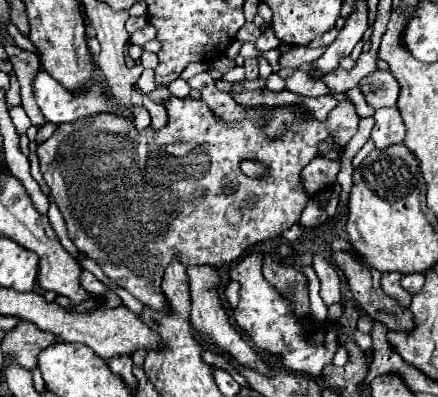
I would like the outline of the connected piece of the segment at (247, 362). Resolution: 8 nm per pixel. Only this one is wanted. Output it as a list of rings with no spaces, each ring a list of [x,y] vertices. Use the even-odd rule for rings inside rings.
[[[198,265],[198,267],[188,267],[186,275],[190,279],[190,297],[192,297],[190,321],[192,321],[192,327],[198,333],[202,333],[206,337],[206,341],[212,341],[218,347],[222,347],[224,351],[228,351],[240,365],[258,369],[258,371],[262,371],[262,373],[268,375],[270,369],[266,367],[266,363],[242,339],[242,335],[236,331],[236,327],[232,327],[232,323],[228,319],[228,311],[224,309],[224,303],[222,303],[222,297],[220,297],[220,273],[218,273],[218,269],[212,267],[212,265]]]

